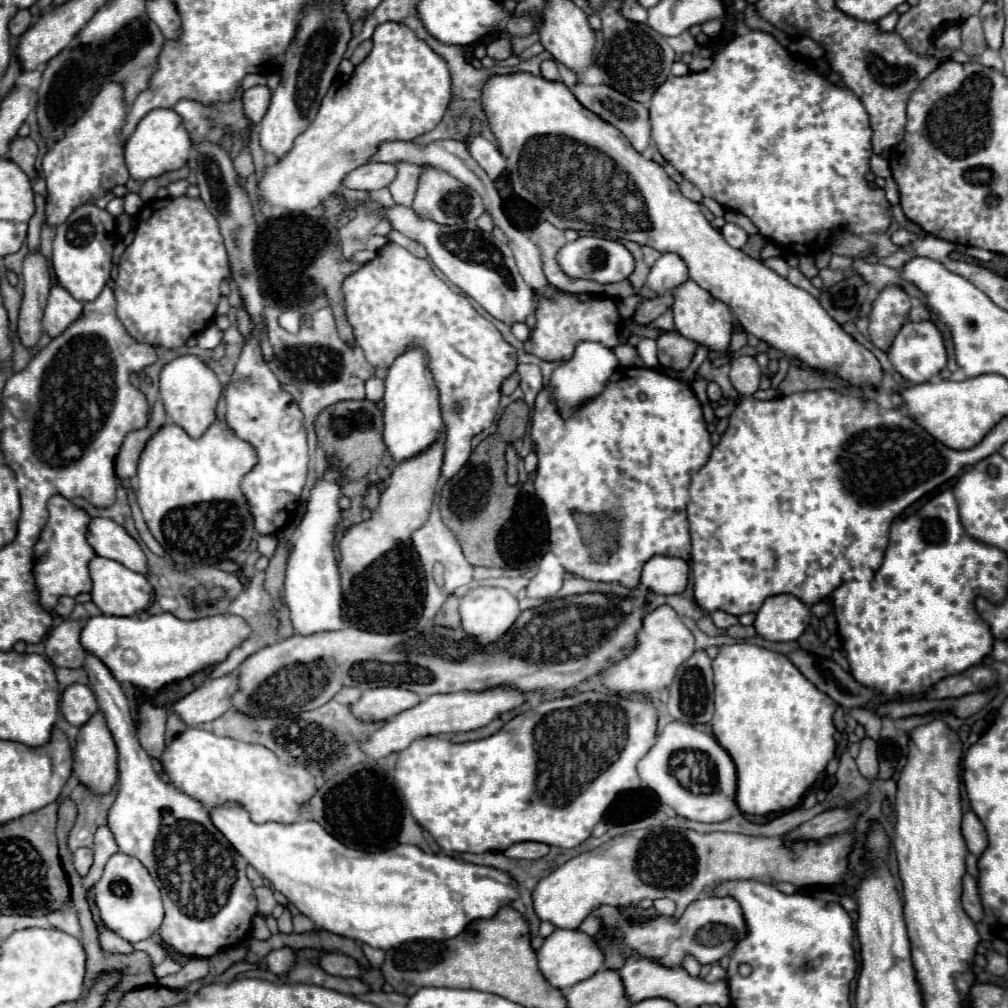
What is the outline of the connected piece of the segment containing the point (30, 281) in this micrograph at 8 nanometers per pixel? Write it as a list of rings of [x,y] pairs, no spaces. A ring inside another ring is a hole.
[[[28,254],[24,260],[24,300],[18,320],[18,336],[26,348],[34,348],[42,336],[44,304],[50,292],[50,274],[42,254]]]

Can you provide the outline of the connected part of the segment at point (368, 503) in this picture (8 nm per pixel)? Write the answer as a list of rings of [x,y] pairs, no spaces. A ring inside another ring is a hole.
[[[370,486],[368,488],[368,494],[364,498],[364,506],[370,508],[370,510],[376,510],[378,508],[378,502],[380,502],[380,486]]]

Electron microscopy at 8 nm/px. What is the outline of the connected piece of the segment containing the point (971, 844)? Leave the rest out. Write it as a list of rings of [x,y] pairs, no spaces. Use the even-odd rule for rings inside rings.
[[[972,810],[964,812],[964,816],[962,816],[962,836],[964,836],[964,840],[966,840],[968,850],[970,850],[974,856],[980,856],[980,854],[984,852],[984,848],[986,848],[986,844],[988,844],[988,840],[986,840],[986,830],[984,830],[982,822],[978,820],[978,816],[976,816]]]

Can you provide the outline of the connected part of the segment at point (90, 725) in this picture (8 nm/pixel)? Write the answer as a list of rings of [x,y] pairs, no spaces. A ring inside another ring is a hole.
[[[96,712],[84,726],[80,726],[80,732],[76,736],[76,748],[74,748],[74,774],[84,782],[92,792],[106,794],[112,790],[116,778],[118,778],[118,750],[116,742],[112,740],[112,732],[104,720],[102,712]]]

